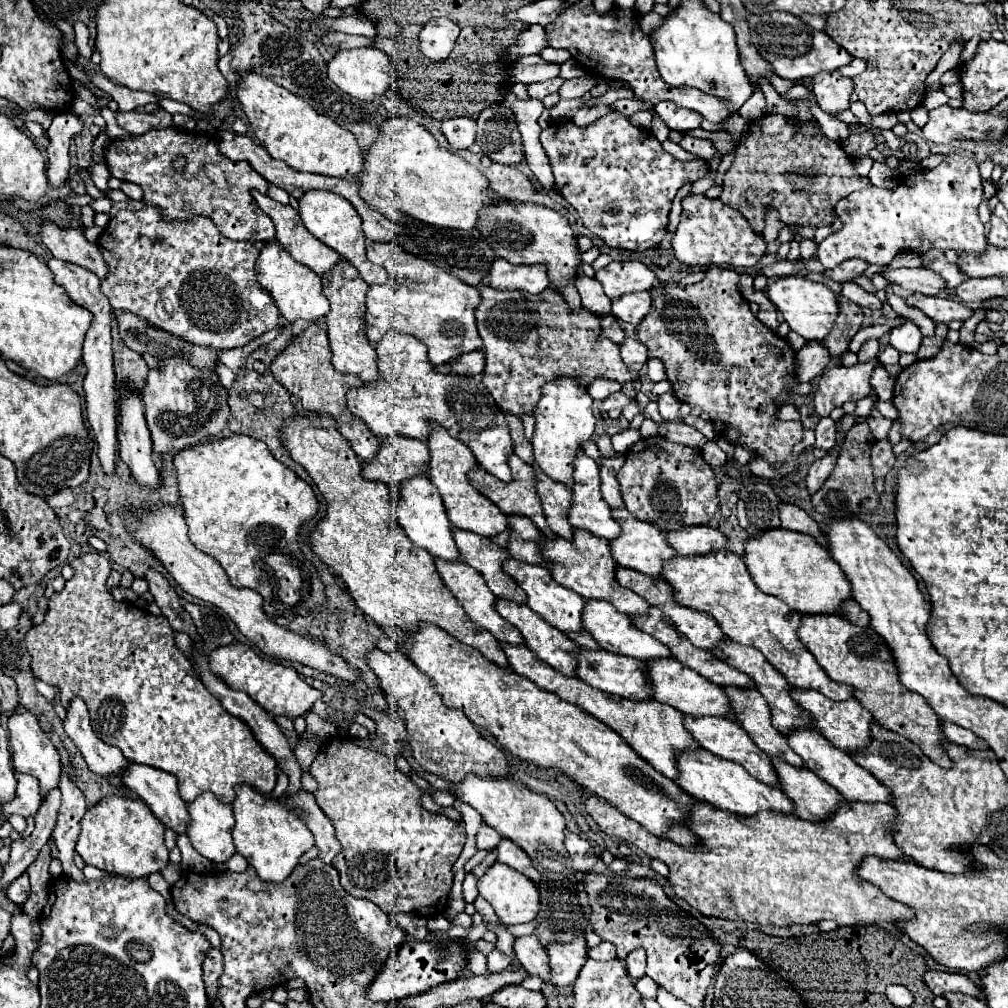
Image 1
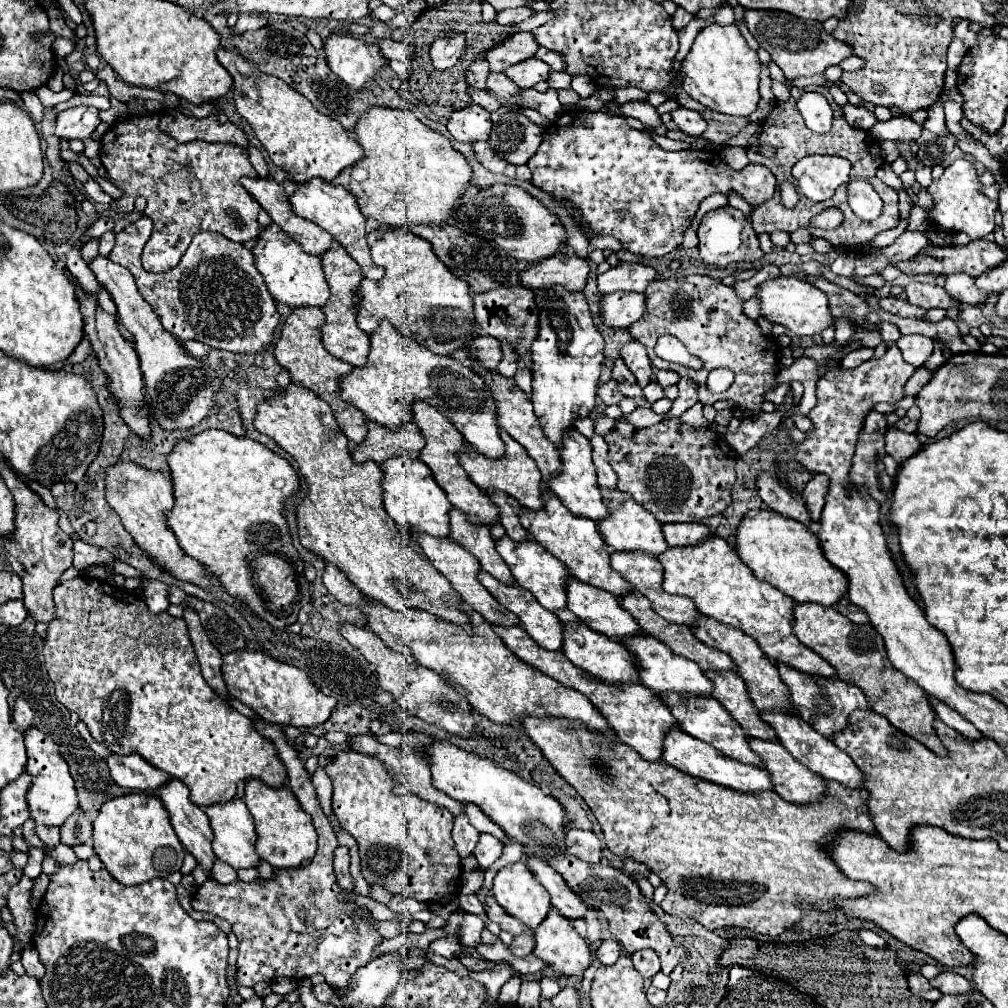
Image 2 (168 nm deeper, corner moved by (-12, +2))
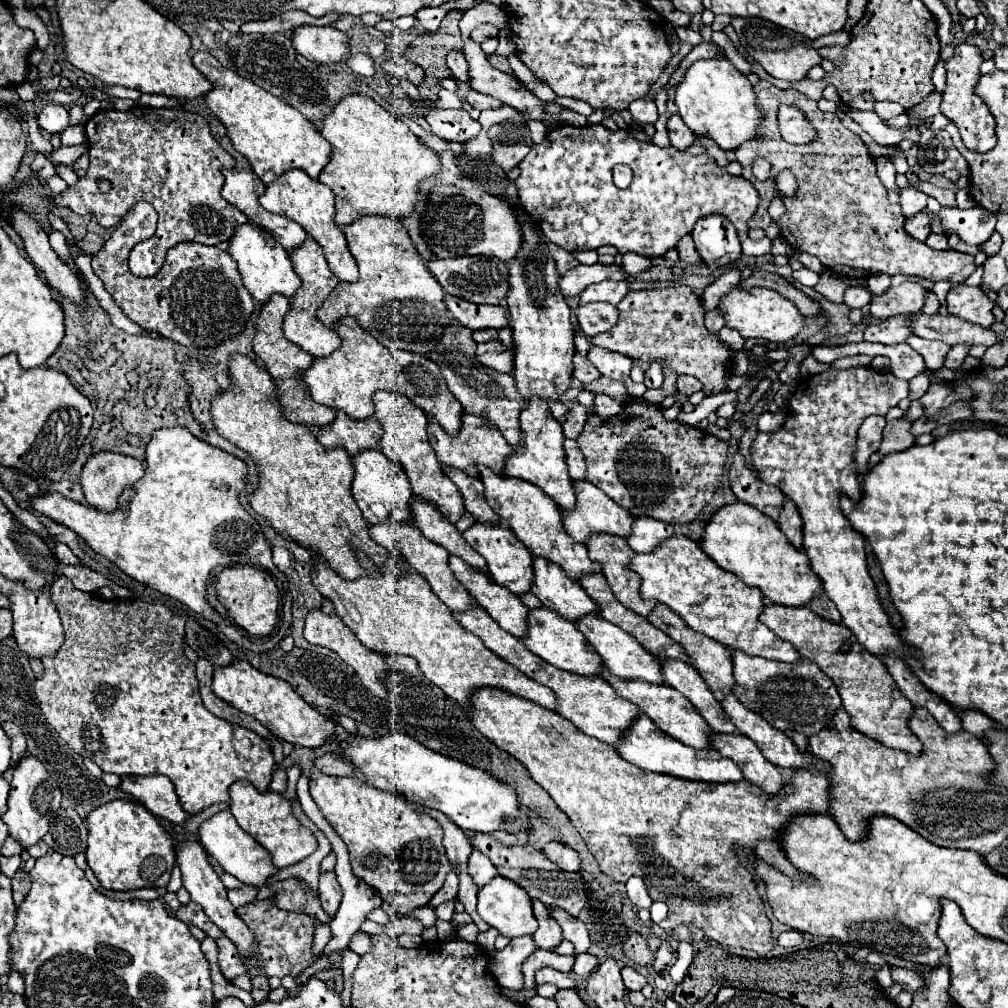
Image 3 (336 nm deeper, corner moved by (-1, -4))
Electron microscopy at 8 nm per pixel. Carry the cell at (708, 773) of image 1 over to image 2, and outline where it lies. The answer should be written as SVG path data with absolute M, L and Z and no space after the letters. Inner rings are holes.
M674 729L674 731L668 733L666 749L664 749L664 757L662 759L666 763L670 763L672 767L680 769L686 775L692 775L692 777L698 777L698 779L704 779L704 781L734 789L738 793L758 795L762 791L774 791L770 773L766 769L760 769L760 767L754 767L754 765L744 765L744 763L740 763L740 761L736 761L732 757L726 757L718 749L714 749L712 745L702 743L700 739L694 739L692 735L688 735L688 733L680 731L680 729Z

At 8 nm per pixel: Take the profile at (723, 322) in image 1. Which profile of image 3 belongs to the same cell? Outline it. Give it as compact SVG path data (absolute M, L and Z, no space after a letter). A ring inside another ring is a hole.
M675 285L653 291L629 291L617 305L619 321L605 333L595 335L591 341L597 347L623 353L647 367L651 363L667 363L677 375L693 375L705 387L706 395L724 391L729 379L729 357L731 349L725 347L717 335L707 333L703 327L705 311L701 307L701 297L697 297L689 287Z

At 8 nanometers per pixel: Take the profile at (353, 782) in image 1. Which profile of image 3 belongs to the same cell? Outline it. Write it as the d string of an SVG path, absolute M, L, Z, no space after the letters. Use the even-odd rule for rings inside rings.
M321 771L311 773L309 793L317 803L321 815L329 821L329 825L347 845L353 875L365 881L377 893L381 893L381 897L395 907L399 917L407 915L409 911L421 905L427 905L431 897L443 887L445 877L451 871L451 865L445 855L445 847L441 843L443 829L437 819L419 811L417 804L407 801L402 795L371 787L359 777L329 777L323 775Z

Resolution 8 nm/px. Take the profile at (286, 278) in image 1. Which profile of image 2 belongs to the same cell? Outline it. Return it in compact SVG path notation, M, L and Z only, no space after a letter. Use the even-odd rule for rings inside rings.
M270 225L262 231L252 253L256 259L256 269L262 273L270 295L278 303L298 309L298 307L322 307L330 299L330 287L326 283L320 257L304 253L296 241L292 241L282 229L278 229L278 225Z

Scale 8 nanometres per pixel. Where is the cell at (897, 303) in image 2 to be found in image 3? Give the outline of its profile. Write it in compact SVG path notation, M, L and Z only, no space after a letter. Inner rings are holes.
M917 315L915 317L915 331L917 337L943 341L947 345L985 345L991 347L999 343L999 337L985 327L971 325L965 319L955 315Z

